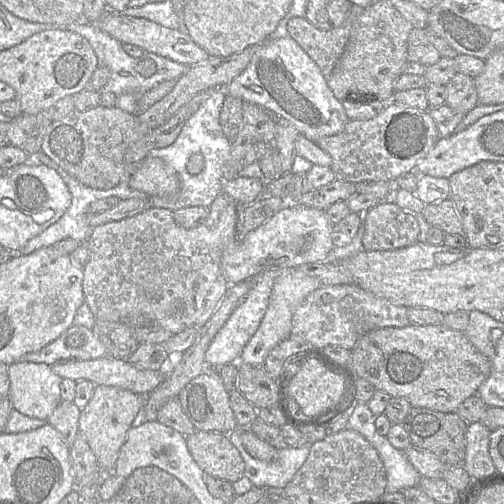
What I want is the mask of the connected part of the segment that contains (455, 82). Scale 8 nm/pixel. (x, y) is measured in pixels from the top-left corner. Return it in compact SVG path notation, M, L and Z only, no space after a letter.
M456 73L446 84L446 105L463 114L478 105L475 81L465 74Z

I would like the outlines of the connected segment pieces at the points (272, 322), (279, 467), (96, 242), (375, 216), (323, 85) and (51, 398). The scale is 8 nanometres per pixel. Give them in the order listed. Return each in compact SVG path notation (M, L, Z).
M283 268L281 275L276 279L269 300L267 311L262 322L244 347L239 362L251 366L263 366L263 363L270 351L281 341L287 339L292 331L292 318L295 309L305 300L305 298L322 287L319 279L306 275L297 268Z
M237 427L228 434L230 442L237 448L245 463L243 476L251 481L253 487L266 491L282 491L306 461L311 444L306 443L300 448L277 449L277 461L261 461L252 457L245 449L242 442L243 429L247 428Z
M221 192L219 196L211 203L208 218L195 228L183 228L179 226L174 219L173 211L165 208L150 207L147 210L117 221L111 221L93 228L92 234L87 240L89 249L89 259L83 268L83 293L85 302L88 304L96 320L123 322L132 327L140 325L157 325L168 330L173 335L190 327L202 327L214 314L219 307L229 283L224 277L221 269L221 260L225 249L237 238L237 223L241 220L241 212L247 205L238 203L234 198Z
M380 201L362 215L365 251L396 250L418 241L417 217L392 201Z
M291 36L282 37L278 39L268 39L267 41L257 45L257 46L251 46L255 47L255 50L252 54L251 60L248 64L248 66L242 71L240 75L235 77L231 83L229 83L225 88L225 93L228 95L231 95L232 97L239 98L243 102L248 101L251 103L254 103L256 105L261 106L263 109L269 110L276 115L279 115L282 118L287 119L290 121L299 131L299 133L309 140L316 143L317 140L319 140L322 137L332 136L340 131L343 130L347 122L350 120L344 110L344 107L333 94L332 90L329 88L327 79L323 76L321 70L319 69L318 65L309 57L309 55L301 48L301 46L293 39Z
M17 361L8 366L9 400L18 412L46 420L62 401L62 378L44 363Z

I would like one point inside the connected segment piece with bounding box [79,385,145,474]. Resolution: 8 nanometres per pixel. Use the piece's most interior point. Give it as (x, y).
(105, 420)

